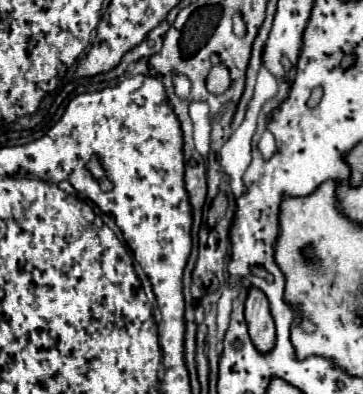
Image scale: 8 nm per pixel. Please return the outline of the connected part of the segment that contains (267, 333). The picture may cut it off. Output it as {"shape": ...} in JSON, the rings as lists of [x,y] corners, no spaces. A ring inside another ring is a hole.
{"shape":[[[252,288],[246,298],[246,322],[248,322],[250,338],[256,346],[256,350],[262,354],[270,352],[276,342],[274,320],[270,316],[266,296],[256,288]]]}

